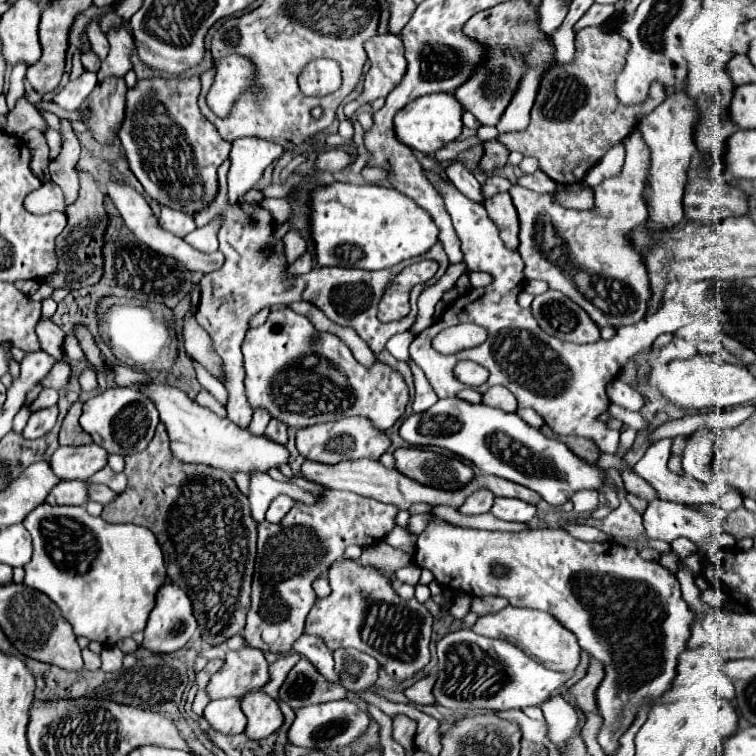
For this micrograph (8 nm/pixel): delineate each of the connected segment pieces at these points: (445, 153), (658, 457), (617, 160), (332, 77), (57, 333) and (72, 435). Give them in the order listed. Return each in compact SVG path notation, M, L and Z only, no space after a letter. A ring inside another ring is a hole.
M470 136L470 138L462 141L452 141L438 150L435 153L435 158L439 162L449 161L454 159L460 152L470 148L470 146L474 146L474 144L480 144L476 136Z
M670 438L654 442L648 452L636 462L632 468L640 478L644 478L654 490L660 500L670 502L682 502L682 504L698 504L702 502L700 488L702 484L690 476L678 476L668 470L668 458L670 458Z
M620 144L620 146L614 146L592 170L588 170L588 174L586 174L586 178L584 178L584 182L588 184L588 186L598 186L602 180L606 180L606 178L616 178L616 176L620 176L620 170L622 170L622 166L624 166L624 146Z
M312 60L298 78L306 96L328 96L342 84L342 72L334 60Z
M40 318L36 324L36 334L40 340L40 346L44 352L52 354L52 358L62 358L62 340L64 340L64 332L50 320L50 318Z
M74 402L62 422L60 434L58 434L58 442L60 446L80 446L80 444L90 444L92 438L88 438L88 434L84 434L84 430L78 424L78 418L82 414L82 402Z

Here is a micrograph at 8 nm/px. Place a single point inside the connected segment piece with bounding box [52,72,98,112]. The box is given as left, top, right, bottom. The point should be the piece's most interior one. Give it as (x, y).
(71, 97)

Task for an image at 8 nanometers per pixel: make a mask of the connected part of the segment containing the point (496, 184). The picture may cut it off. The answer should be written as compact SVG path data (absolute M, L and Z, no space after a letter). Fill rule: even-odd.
M492 174L492 176L488 176L488 180L486 180L486 184L484 184L484 198L490 198L490 194L498 194L498 192L508 192L508 188L510 188L512 184L510 184L510 180L506 180L504 176L500 176L500 174Z

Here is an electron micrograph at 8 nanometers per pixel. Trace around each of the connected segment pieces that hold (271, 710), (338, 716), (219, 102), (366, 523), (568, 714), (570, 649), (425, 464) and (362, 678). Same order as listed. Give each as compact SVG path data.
M262 690L250 692L242 698L242 710L248 718L246 734L252 740L262 740L274 734L284 724L284 714L274 698Z
M336 700L336 702L324 702L296 710L296 720L288 732L288 738L292 738L292 744L302 748L336 750L340 746L350 746L352 742L356 742L360 736L366 734L368 726L370 726L368 712L362 712L350 700Z
M236 54L212 60L216 68L216 80L210 88L208 106L216 116L224 116L232 102L252 86L254 78L254 66L246 58L236 58Z
M328 490L318 500L320 502L316 506L306 506L302 502L296 502L296 506L290 510L290 514L284 516L280 526L268 526L270 528L268 532L258 532L258 556L256 556L254 580L252 580L252 606L248 610L246 628L242 634L244 640L250 646L256 646L258 650L280 652L280 654L290 652L296 638L304 632L306 616L312 608L312 602L316 600L312 582L324 570L328 570L332 562L344 556L346 546L350 544L358 544L362 548L372 546L394 528L394 516L398 512L396 506L388 506L372 498L364 498L364 496L358 496L352 492L340 492L340 490Z
M562 696L548 700L540 708L548 726L548 740L556 746L558 754L564 754L570 738L576 734L578 714Z
M506 606L504 610L496 612L496 614L486 614L480 616L476 620L476 624L472 626L472 630L476 634L488 636L488 638L504 638L516 646L520 646L530 658L534 658L536 662L552 668L552 670L560 670L560 672L574 672L576 666L580 664L580 644L576 640L576 636L566 630L556 618L552 618L552 614L542 612L542 610L534 610L534 608L514 608L514 606Z
M412 446L394 450L394 462L394 468L400 470L400 474L406 478L440 490L460 490L474 478L474 470L462 460L446 458L444 454Z
M340 648L334 652L334 660L336 660L336 674L340 676L344 686L348 686L350 692L366 690L378 678L380 664L376 662L376 658L360 650Z

